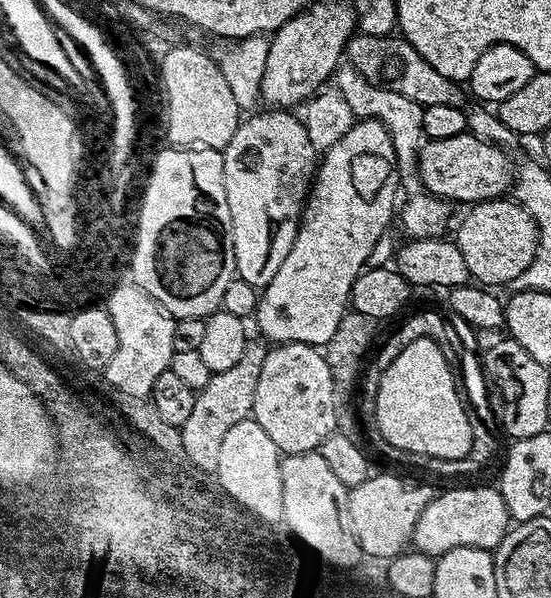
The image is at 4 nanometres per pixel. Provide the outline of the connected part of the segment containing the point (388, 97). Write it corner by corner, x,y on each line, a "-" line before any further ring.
345,66
336,73
335,88
341,92
343,98
353,111
354,117
362,120
379,120
381,125
389,131
393,149
397,155
395,167
400,187
406,197
422,195
423,185
421,175
417,169
417,154
426,139
423,130
423,108
411,98
403,98
403,94
395,94
395,90
387,90
367,82
354,68

